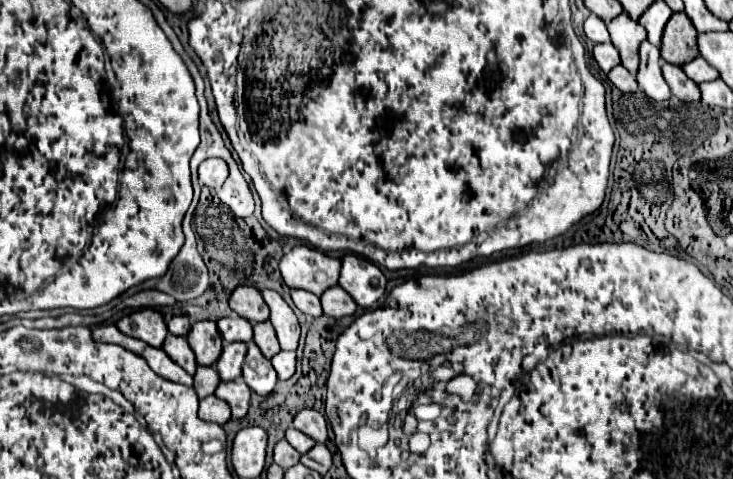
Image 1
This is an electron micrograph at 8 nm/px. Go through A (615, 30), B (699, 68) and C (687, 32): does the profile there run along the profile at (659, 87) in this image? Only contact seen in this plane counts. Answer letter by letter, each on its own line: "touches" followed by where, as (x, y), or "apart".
A: touches (639, 55)
B: apart
C: touches (660, 54)

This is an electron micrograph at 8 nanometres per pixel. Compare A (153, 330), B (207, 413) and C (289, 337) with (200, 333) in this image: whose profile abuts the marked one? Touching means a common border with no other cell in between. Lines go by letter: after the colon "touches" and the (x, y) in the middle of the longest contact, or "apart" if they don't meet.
A: apart
B: apart
C: apart

